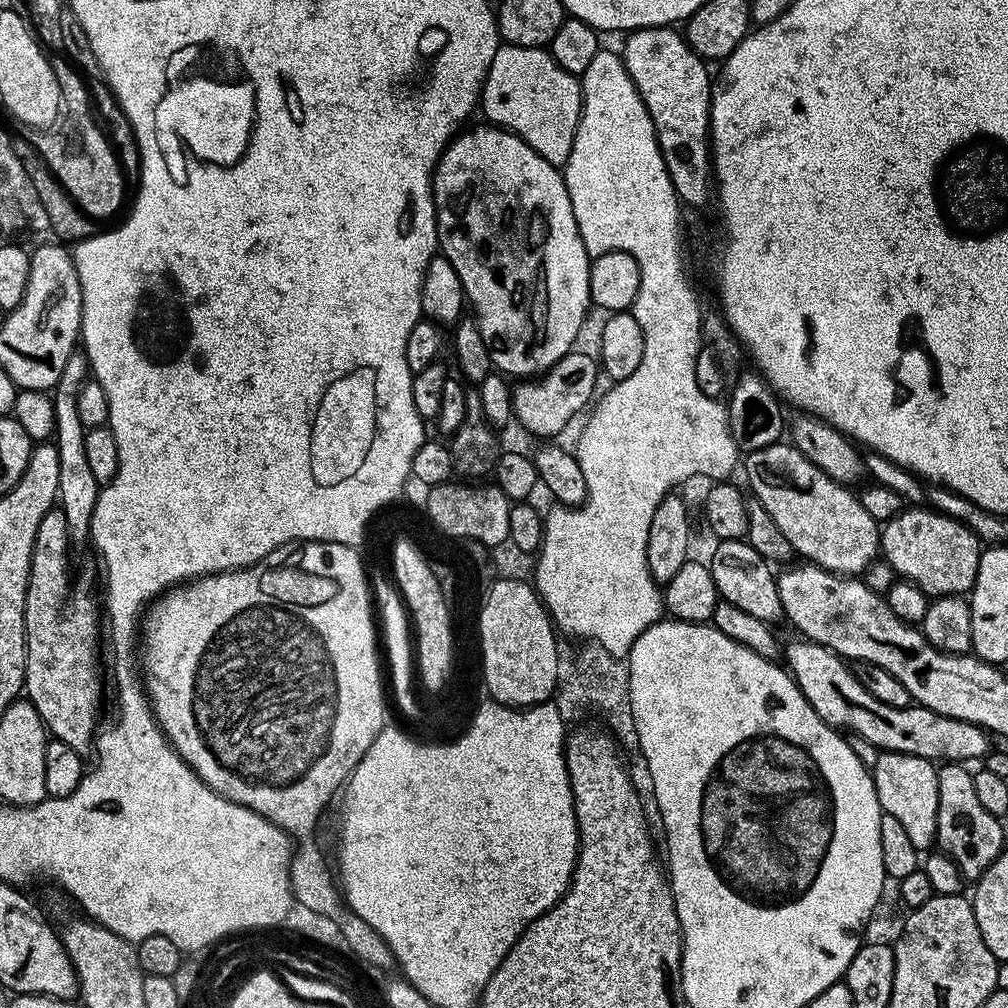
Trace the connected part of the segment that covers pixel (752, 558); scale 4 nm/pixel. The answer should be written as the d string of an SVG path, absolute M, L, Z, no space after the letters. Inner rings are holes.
M745 539L722 540L716 545L712 558L708 560L711 577L714 578L717 595L746 614L771 624L783 621L780 599L777 596L775 571L764 556L758 554Z

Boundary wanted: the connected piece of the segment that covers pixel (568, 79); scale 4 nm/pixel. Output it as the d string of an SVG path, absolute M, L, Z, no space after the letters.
M501 43L500 49L494 54L478 97L479 107L481 109L484 107L484 116L488 119L485 121L489 125L505 128L507 132L520 136L542 159L558 169L563 169L570 156L583 101L579 79L562 70L562 66L554 62L552 53L547 47L535 48L505 43Z

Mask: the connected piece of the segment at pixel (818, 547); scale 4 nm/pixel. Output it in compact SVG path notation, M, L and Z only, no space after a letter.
M791 442L747 453L742 472L743 468L752 487L751 495L770 510L770 518L778 522L778 530L786 534L797 557L837 574L863 573L865 566L877 559L881 525L863 508L859 495L822 474Z

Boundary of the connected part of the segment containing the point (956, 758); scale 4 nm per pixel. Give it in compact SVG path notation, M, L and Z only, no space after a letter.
M795 639L783 645L783 663L818 718L825 720L832 728L866 738L880 752L901 752L933 762L969 762L979 756L980 759L987 757L990 736L977 724L946 718L934 710L919 706L886 706L886 702L878 702L878 698L874 698L874 694L870 694L870 690L858 682L855 671L846 663L845 657L824 644Z

